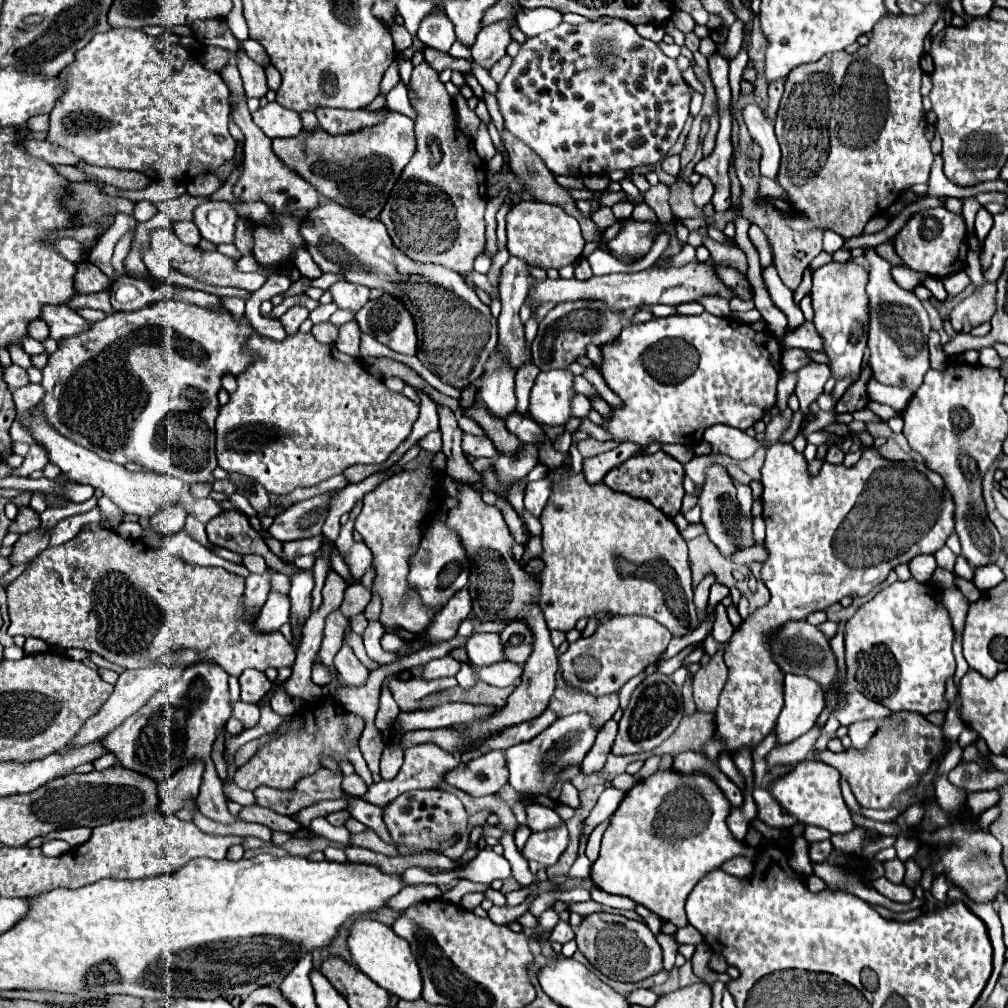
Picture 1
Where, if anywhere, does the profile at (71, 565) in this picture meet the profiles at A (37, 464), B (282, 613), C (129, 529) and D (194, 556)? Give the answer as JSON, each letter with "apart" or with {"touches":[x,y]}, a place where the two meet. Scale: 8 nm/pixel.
{"A":"apart","B":{"touches":[261,629]},"C":{"touches":[121,536]},"D":{"touches":[210,566]}}

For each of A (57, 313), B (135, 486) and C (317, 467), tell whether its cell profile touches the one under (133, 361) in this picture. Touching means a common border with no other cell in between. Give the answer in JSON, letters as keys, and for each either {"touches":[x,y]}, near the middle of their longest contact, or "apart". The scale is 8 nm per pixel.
{"A":{"touches":[78,334]},"B":{"touches":[76,442]},"C":{"touches":[251,352]}}

